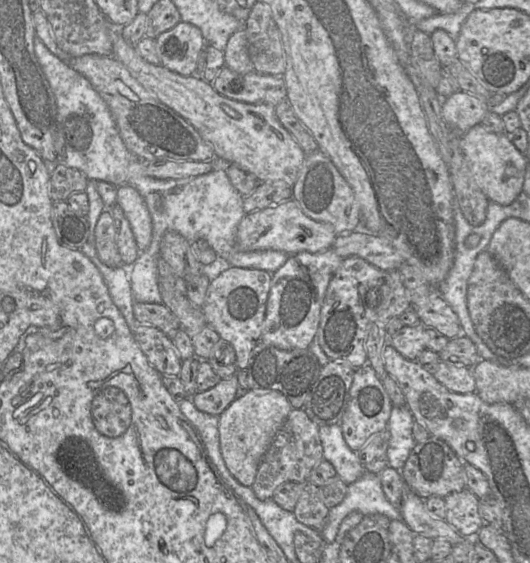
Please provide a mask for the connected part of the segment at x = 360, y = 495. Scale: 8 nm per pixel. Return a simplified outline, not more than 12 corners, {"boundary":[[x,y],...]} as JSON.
{"boundary":[[367,471],[348,485],[330,508],[321,532],[336,539],[352,512],[402,520],[386,498],[378,474]]}

